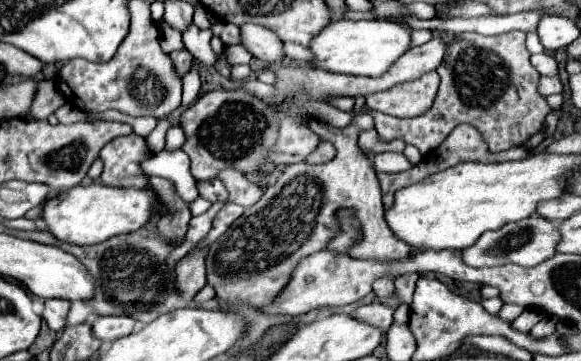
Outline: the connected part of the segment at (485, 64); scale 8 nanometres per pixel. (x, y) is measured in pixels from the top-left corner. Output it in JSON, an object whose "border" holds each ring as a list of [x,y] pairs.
{"border":[[[465,32],[457,36],[437,68],[441,76],[439,94],[433,108],[417,118],[395,118],[383,112],[365,110],[365,98],[357,97],[355,112],[367,112],[375,120],[375,130],[383,140],[401,138],[407,144],[419,148],[421,154],[427,154],[441,146],[441,142],[451,134],[459,124],[475,126],[491,152],[509,150],[523,144],[535,132],[539,132],[545,116],[551,112],[543,96],[537,94],[539,74],[529,62],[529,50],[525,46],[523,32],[507,32],[497,36],[481,36],[475,32]]]}

